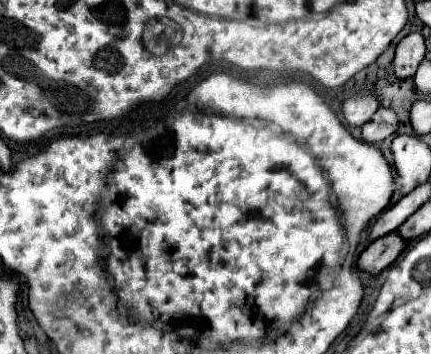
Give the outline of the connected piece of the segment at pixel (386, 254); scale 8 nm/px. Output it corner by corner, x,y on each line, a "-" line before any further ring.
389,232
383,238
373,240
363,254
359,256
359,268
367,270
371,274
379,274
383,268
387,268
407,246
407,240
401,238
397,232

